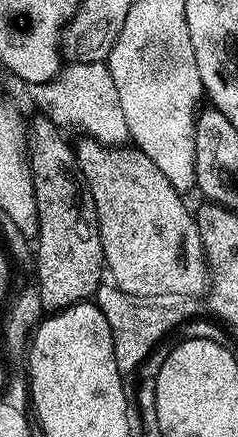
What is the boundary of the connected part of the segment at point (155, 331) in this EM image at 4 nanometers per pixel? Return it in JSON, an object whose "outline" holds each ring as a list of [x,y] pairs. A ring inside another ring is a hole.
{"outline":[[[102,285],[97,289],[95,302],[103,317],[107,317],[107,325],[111,325],[111,337],[115,345],[115,365],[119,365],[122,373],[136,372],[180,323],[181,326],[188,324],[190,319],[198,318],[199,315],[198,296],[183,293],[139,297],[131,293],[123,293],[116,285]]]}

